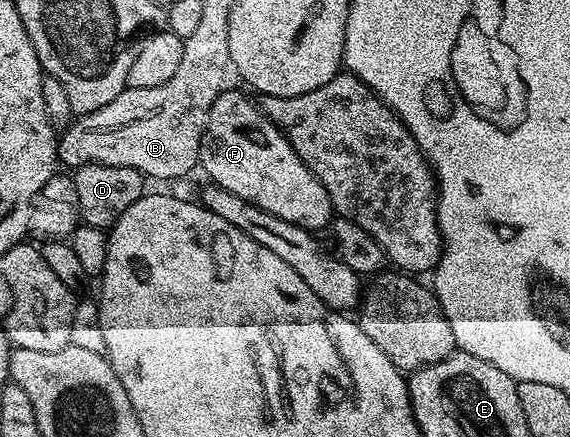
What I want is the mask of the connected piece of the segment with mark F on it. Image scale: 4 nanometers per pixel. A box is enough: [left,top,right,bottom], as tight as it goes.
[200,89,336,232]

